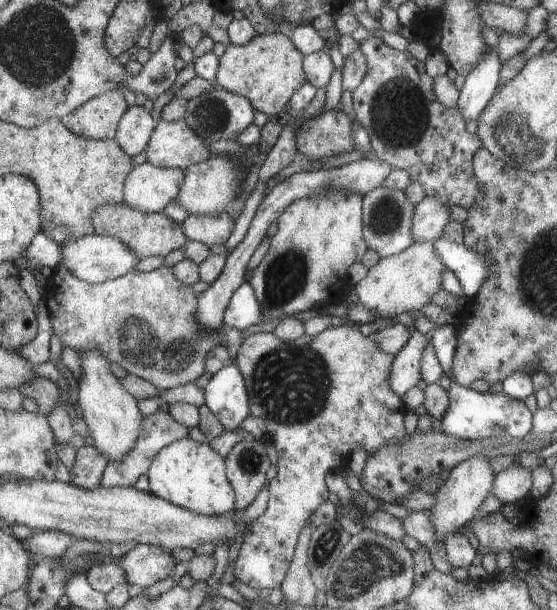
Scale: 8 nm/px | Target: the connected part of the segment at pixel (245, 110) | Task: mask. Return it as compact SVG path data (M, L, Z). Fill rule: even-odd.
M216 84L203 95L187 99L185 118L206 142L211 143L216 140L237 140L237 134L253 123L254 113L252 103L245 96L231 93Z

